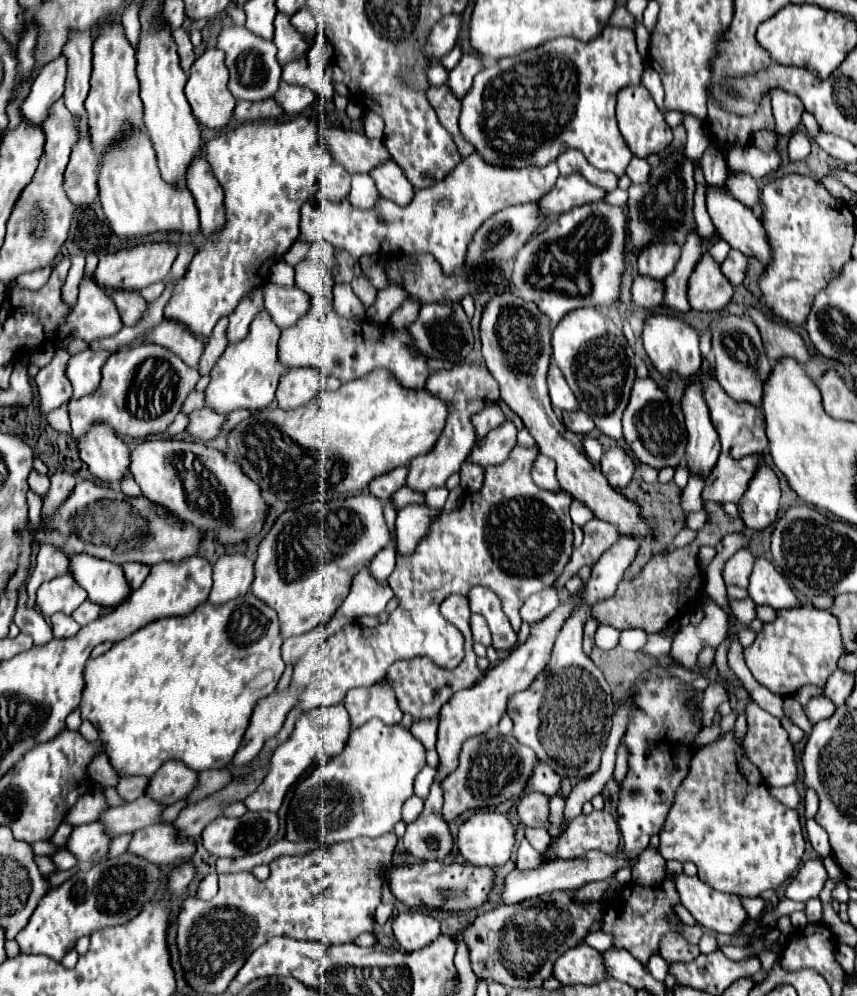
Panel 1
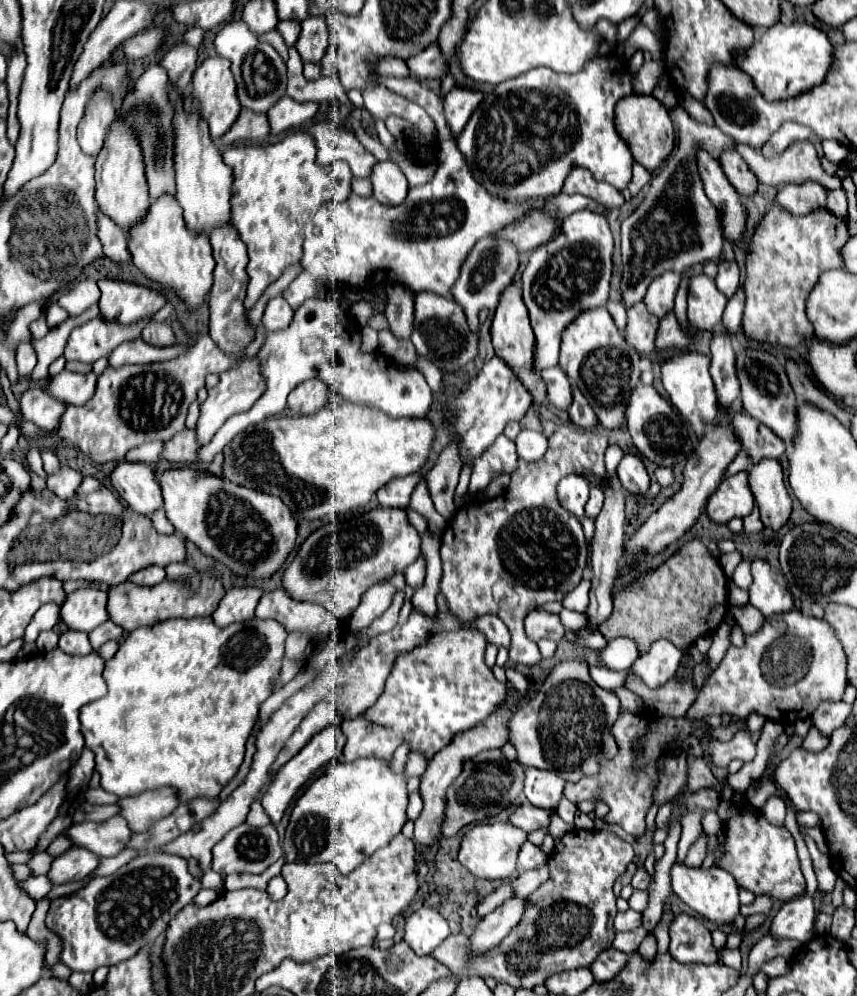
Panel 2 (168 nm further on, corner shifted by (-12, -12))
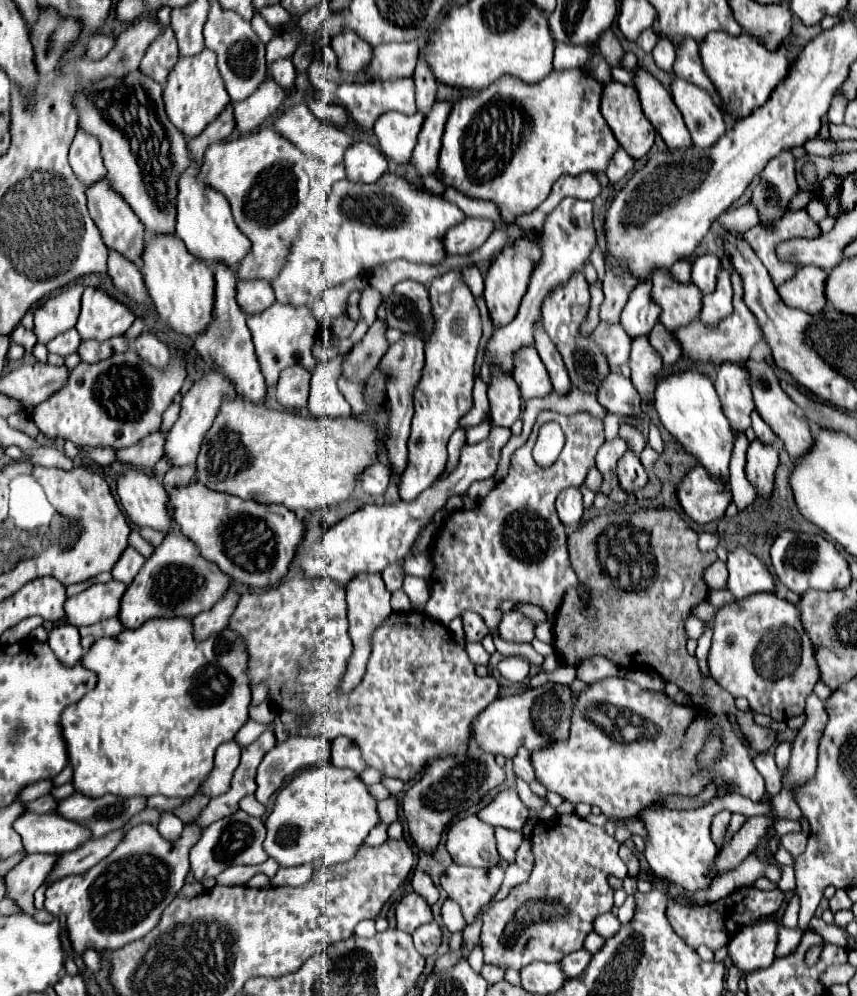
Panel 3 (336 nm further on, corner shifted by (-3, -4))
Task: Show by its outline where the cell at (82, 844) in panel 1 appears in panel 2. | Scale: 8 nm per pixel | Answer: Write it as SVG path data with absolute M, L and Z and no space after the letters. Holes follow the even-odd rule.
M81 847L67 849L63 855L53 859L53 863L47 871L47 877L49 877L51 885L81 881L97 867L97 863L99 863L97 855L89 853L87 849L81 849Z

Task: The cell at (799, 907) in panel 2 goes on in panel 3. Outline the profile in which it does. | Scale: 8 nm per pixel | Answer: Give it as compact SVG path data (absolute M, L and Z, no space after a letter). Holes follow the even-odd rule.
M760 919L754 925L742 927L728 943L730 959L746 975L748 971L772 965L778 943L780 923L774 919Z

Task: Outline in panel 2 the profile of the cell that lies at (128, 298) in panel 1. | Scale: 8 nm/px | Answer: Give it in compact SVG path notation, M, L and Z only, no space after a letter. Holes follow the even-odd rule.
M147 323L145 329L141 331L143 335L143 341L149 343L149 345L157 345L157 347L169 347L169 345L175 345L175 333L173 329L167 325L167 323Z

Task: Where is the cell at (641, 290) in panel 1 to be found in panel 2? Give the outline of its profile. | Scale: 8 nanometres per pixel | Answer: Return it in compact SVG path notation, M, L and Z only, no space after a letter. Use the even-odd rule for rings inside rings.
M637 303L627 311L627 327L623 331L625 341L637 349L639 355L649 355L655 351L655 333L659 319L653 317L643 303Z

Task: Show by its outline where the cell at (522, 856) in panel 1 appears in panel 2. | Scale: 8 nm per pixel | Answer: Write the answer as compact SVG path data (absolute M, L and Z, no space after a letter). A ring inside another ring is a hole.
M525 841L525 843L521 845L519 859L517 859L519 869L537 869L537 867L543 865L543 863L547 863L547 855L543 855L543 851L541 851L537 845Z

